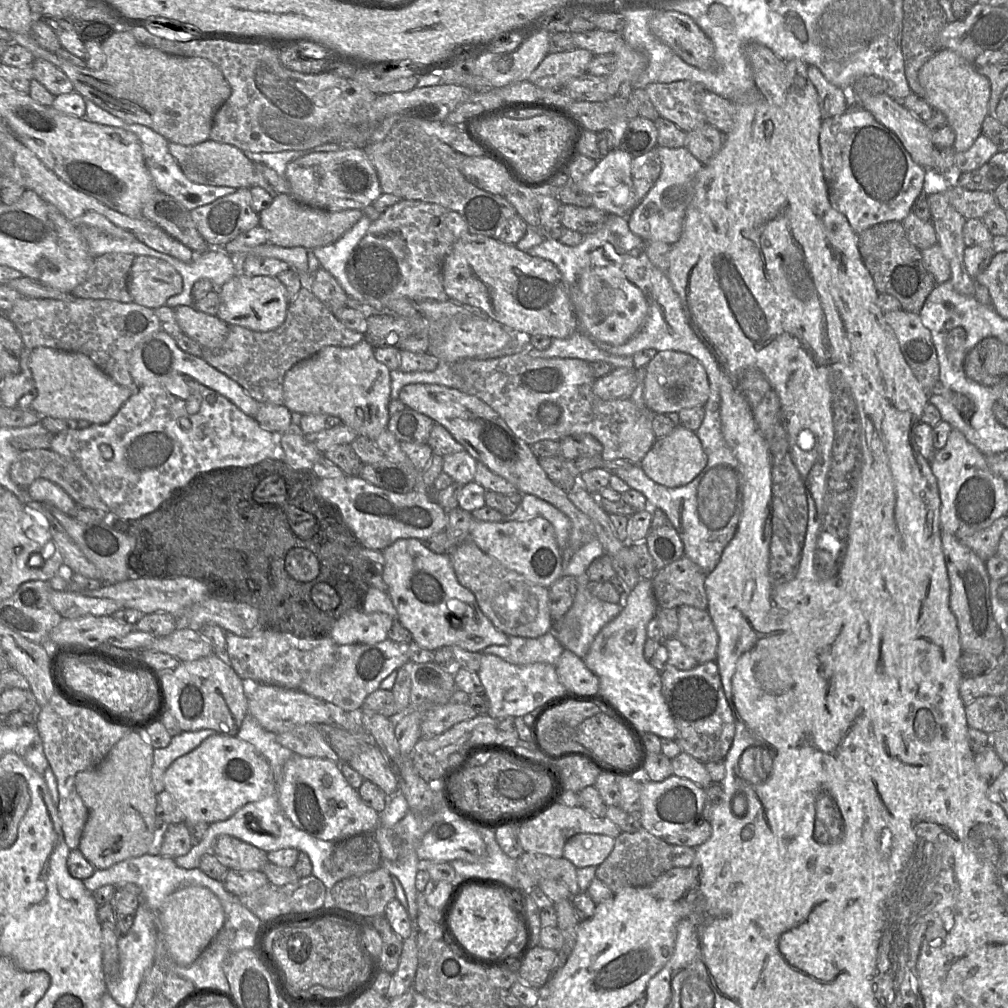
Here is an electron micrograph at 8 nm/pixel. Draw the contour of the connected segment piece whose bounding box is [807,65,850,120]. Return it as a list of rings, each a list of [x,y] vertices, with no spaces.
[[[808,66],[807,74],[817,90],[823,120],[839,116],[847,110],[850,101],[848,90],[830,83],[816,66]]]

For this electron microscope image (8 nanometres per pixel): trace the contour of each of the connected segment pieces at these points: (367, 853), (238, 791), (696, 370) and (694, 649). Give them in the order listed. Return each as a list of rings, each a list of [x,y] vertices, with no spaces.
[[[362,833],[334,843],[328,871],[337,882],[380,868],[382,857],[374,833]]]
[[[217,733],[167,768],[164,787],[178,804],[185,821],[211,824],[230,818],[247,803],[273,792],[276,781],[268,761],[251,743]]]
[[[658,351],[646,366],[643,399],[653,413],[668,414],[682,409],[704,407],[709,397],[709,381],[702,364],[690,354]]]
[[[682,605],[677,613],[679,625],[674,637],[699,664],[715,661],[718,634],[708,611]]]

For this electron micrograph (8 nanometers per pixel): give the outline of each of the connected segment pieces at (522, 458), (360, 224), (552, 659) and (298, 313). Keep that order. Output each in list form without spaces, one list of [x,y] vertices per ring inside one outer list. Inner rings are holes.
[[[413,383],[404,386],[398,398],[406,407],[430,417],[442,425],[464,449],[492,472],[513,484],[521,494],[535,495],[563,512],[571,521],[567,545],[562,551],[562,569],[567,568],[573,554],[596,537],[591,519],[568,498],[566,491],[547,476],[529,444],[518,438],[505,421],[485,402],[474,395],[438,384]]]
[[[372,205],[361,211],[363,212],[362,218],[339,240],[312,250],[321,268],[334,276],[344,292],[353,301],[355,300],[351,298],[351,283],[347,276],[346,264],[361,239],[365,236],[372,221],[381,215]]]
[[[553,631],[537,638],[520,636],[508,636],[508,638],[507,645],[491,645],[482,653],[498,656],[515,665],[547,663],[555,666],[564,651]]]
[[[303,286],[289,305],[284,323],[271,331],[257,332],[231,325],[223,344],[217,348],[203,348],[203,359],[237,382],[258,403],[284,404],[284,377],[297,363],[308,359],[326,346],[352,347],[364,335],[344,326],[331,311]]]

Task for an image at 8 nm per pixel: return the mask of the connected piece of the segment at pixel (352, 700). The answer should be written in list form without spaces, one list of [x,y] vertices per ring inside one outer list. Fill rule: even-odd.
[[[386,639],[374,644],[345,644],[338,645],[337,659],[335,663],[327,669],[324,669],[317,675],[311,675],[302,681],[299,690],[302,692],[330,702],[345,711],[360,711],[366,697],[379,689],[380,683],[387,678],[393,671],[397,670],[410,661],[409,644],[395,642]]]

